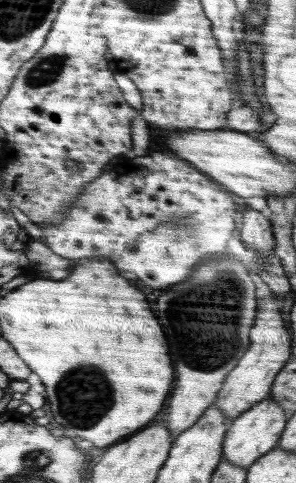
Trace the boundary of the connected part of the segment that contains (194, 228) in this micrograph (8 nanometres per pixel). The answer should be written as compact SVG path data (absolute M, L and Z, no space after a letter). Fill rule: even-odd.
M155 153L147 157L128 157L131 157L131 161L121 167L118 165L115 168L117 171L103 172L87 183L83 187L83 193L73 203L71 211L65 213L62 223L41 228L45 245L56 255L66 259L111 259L119 273L131 271L137 275L137 279L141 279L141 283L145 281L147 287L171 287L175 283L185 281L199 265L199 259L201 263L207 263L213 257L225 253L223 247L231 239L231 231L236 230L234 215L237 204L231 199L229 191L225 191L219 183L211 181L207 175L203 175L189 163L179 163L177 159L165 153Z

